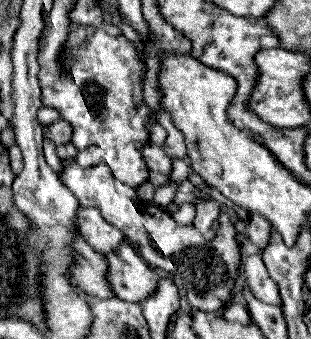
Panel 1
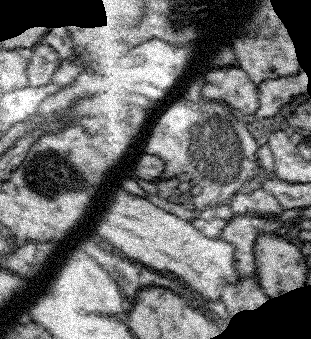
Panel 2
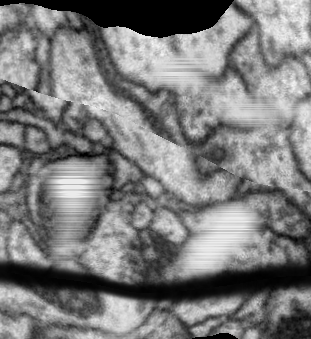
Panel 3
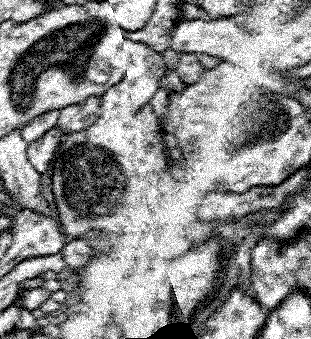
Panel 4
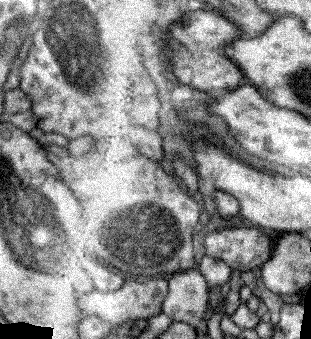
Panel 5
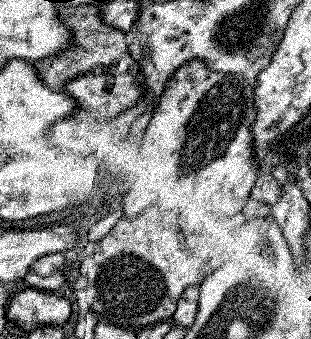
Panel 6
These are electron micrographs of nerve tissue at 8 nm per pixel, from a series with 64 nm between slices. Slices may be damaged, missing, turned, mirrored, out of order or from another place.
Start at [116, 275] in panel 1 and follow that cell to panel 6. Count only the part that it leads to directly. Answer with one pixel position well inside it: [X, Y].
[151, 338]

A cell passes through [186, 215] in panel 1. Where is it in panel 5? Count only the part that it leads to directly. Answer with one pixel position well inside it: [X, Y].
[83, 73]

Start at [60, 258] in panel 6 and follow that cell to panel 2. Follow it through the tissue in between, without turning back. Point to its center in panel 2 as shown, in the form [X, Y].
[212, 227]

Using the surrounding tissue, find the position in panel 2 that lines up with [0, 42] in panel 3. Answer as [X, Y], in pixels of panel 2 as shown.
[296, 272]

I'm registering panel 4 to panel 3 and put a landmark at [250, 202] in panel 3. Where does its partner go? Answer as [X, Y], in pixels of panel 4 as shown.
[277, 203]

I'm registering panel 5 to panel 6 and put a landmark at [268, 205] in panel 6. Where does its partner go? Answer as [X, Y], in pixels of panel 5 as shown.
[7, 116]

